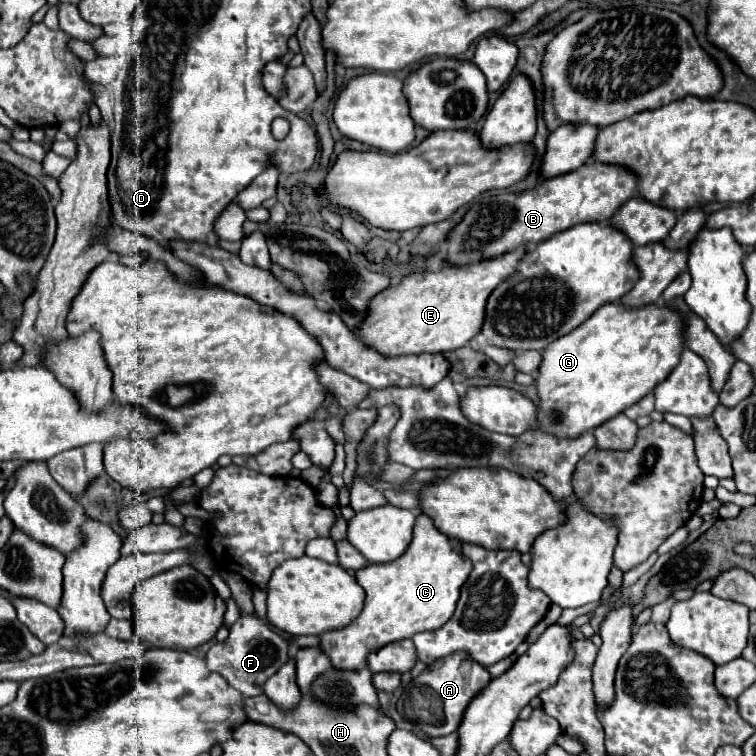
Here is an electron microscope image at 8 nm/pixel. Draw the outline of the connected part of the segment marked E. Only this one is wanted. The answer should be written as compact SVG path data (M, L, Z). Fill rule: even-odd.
M522 246L506 254L500 254L498 258L488 258L476 264L466 264L466 266L446 264L438 272L414 272L404 276L398 286L388 286L386 290L374 296L366 320L358 326L360 340L384 356L404 356L404 354L422 354L422 352L440 354L466 346L480 332L480 324L484 322L484 304L488 302L492 288L496 288L496 284L504 282L508 276L512 276L512 272L516 272L524 254L526 248Z

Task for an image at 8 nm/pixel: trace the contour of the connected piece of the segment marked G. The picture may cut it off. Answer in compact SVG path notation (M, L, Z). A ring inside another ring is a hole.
M622 302L604 304L598 308L580 328L572 334L562 336L554 344L548 344L538 370L538 428L552 432L556 436L578 436L580 432L592 430L614 418L624 408L636 404L646 394L650 394L658 382L662 382L678 364L680 352L684 350L684 316L672 306L646 304L640 308L628 308Z

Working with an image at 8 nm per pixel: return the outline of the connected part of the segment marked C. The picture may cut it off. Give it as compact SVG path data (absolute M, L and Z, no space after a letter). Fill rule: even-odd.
M418 514L414 538L408 550L388 564L368 564L356 572L356 580L366 592L364 608L354 622L340 630L320 636L320 648L332 658L332 666L340 670L358 670L366 664L366 656L390 642L412 638L424 630L436 630L450 620L460 586L472 572L472 562L462 556L462 542L448 538L436 530L426 514Z

